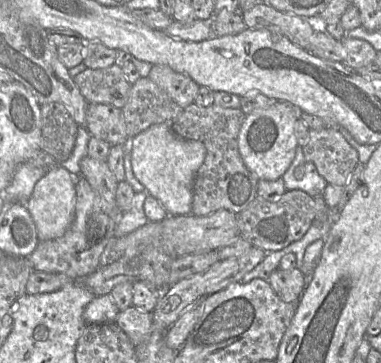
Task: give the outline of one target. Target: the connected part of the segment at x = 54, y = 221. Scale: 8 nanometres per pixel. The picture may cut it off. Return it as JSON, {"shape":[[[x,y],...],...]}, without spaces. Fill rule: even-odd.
{"shape":[[[59,165],[50,169],[36,183],[32,196],[25,204],[36,225],[39,241],[63,236],[74,220],[75,205],[76,190],[73,175]]]}

